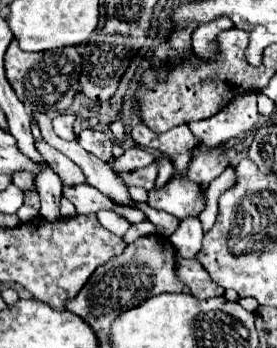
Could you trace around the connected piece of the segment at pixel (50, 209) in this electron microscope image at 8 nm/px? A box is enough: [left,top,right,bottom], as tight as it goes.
[36,167,62,221]

